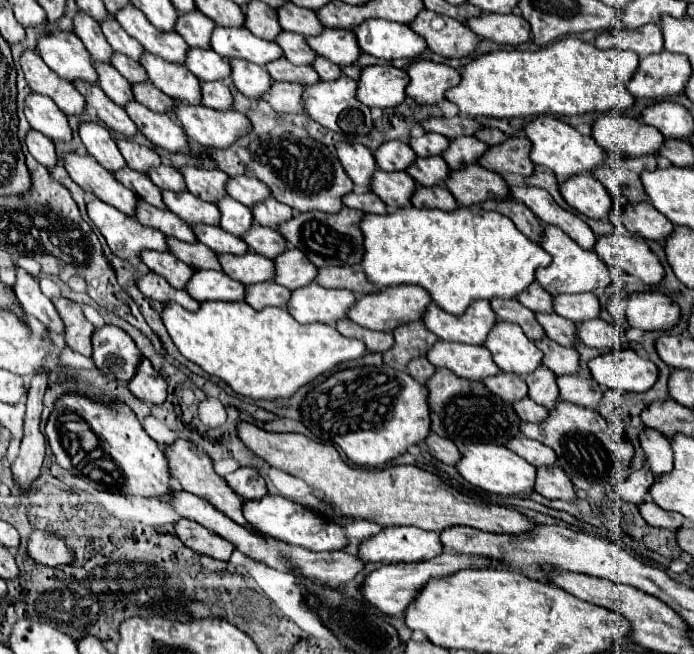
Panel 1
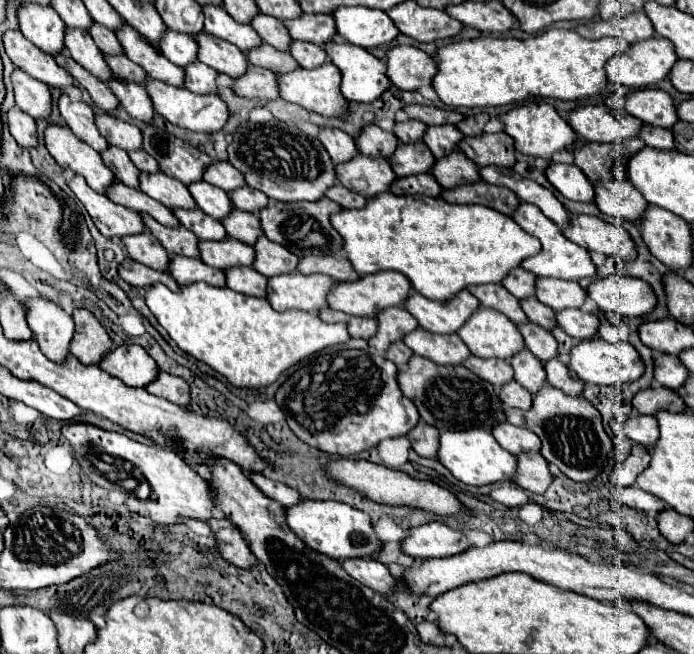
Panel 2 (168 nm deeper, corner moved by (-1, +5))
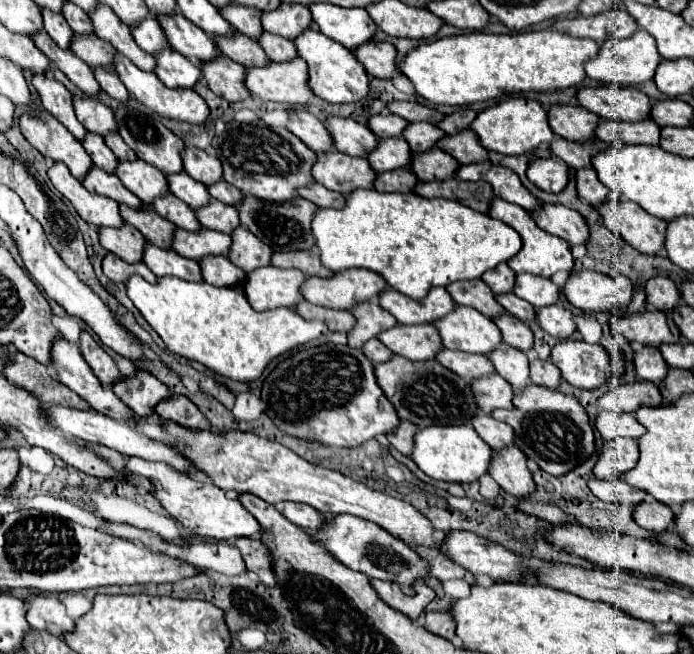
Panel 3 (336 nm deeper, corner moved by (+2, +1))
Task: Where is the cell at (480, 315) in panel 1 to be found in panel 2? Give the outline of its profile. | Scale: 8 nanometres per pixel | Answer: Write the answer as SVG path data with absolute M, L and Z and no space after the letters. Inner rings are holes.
M467 289L459 291L449 301L429 301L411 291L403 307L417 319L419 327L431 333L455 333L457 327L473 315L473 309L477 309L479 303Z

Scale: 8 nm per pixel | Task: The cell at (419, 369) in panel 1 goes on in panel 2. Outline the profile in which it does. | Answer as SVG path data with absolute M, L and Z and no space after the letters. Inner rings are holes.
M401 341L391 343L389 349L385 351L385 359L393 361L399 369L401 367L407 367L407 361L409 361L411 355L413 355L413 351L409 351L409 347L405 347L405 343L401 343Z

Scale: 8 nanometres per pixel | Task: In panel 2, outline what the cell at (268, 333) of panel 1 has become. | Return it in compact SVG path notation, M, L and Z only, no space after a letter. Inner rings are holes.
M153 283L147 293L145 293L145 303L149 307L149 311L155 315L155 319L159 321L159 325L169 333L169 337L177 343L177 347L185 353L189 353L191 357L207 363L211 369L215 369L217 373L221 373L223 377L227 377L227 381L235 387L249 387L249 389L257 389L257 387L265 387L265 385L271 385L285 369L289 369L291 365L299 363L301 359L305 357L311 357L313 353L329 347L329 345L337 345L337 343L345 343L349 339L349 333L347 333L347 327L345 323L325 323L321 321L315 313L305 313L301 309L289 309L289 311L273 311L273 307L269 307L269 301L267 299L259 299L259 297L249 297L249 295L243 295L243 293L237 293L237 291L231 291L229 287L213 287L213 285L207 285L207 283L193 283L193 285L181 285L179 291L171 291L167 289L165 285L161 283Z

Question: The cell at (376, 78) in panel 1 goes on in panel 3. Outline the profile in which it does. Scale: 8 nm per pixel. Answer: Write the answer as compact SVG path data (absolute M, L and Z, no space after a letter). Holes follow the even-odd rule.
M308 29L296 39L296 49L310 67L310 87L320 99L328 103L356 103L368 95L370 79L366 69L356 61L356 55L338 41L332 41L316 29Z

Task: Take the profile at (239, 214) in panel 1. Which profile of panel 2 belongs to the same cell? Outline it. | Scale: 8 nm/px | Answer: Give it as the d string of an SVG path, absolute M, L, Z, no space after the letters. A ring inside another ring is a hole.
M195 181L191 185L187 185L191 197L195 199L197 207L207 213L213 219L225 219L225 215L231 211L231 203L229 203L229 195L223 189L217 189L215 185L209 185L205 181Z

